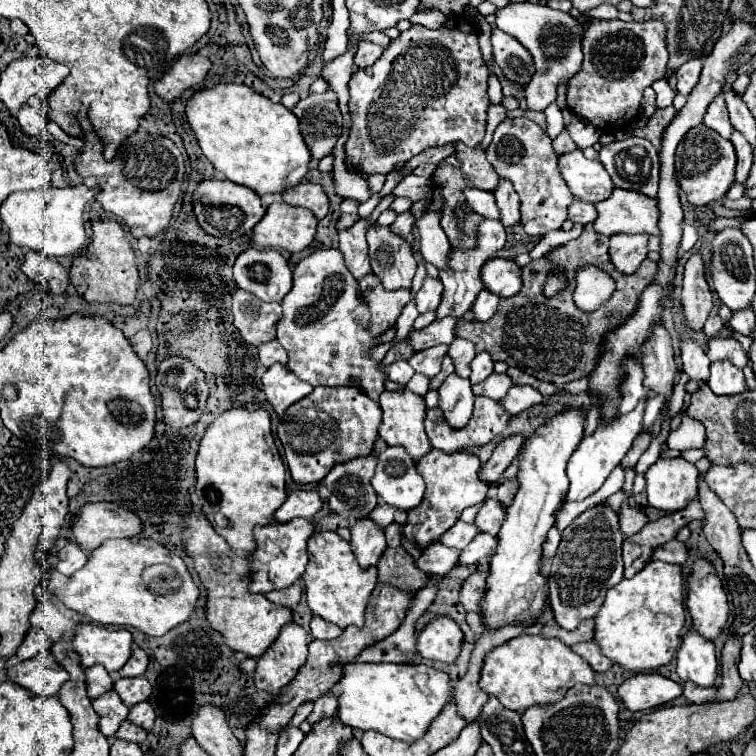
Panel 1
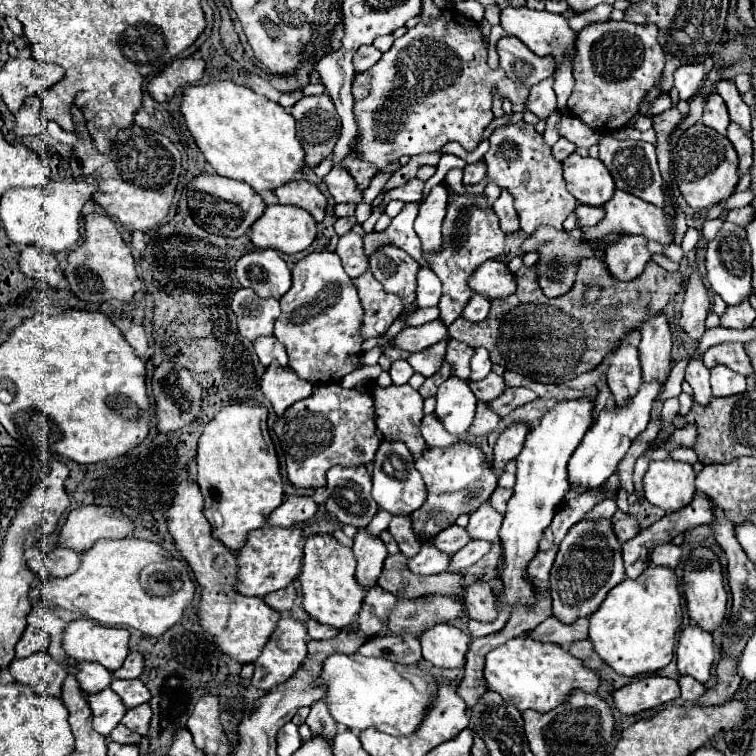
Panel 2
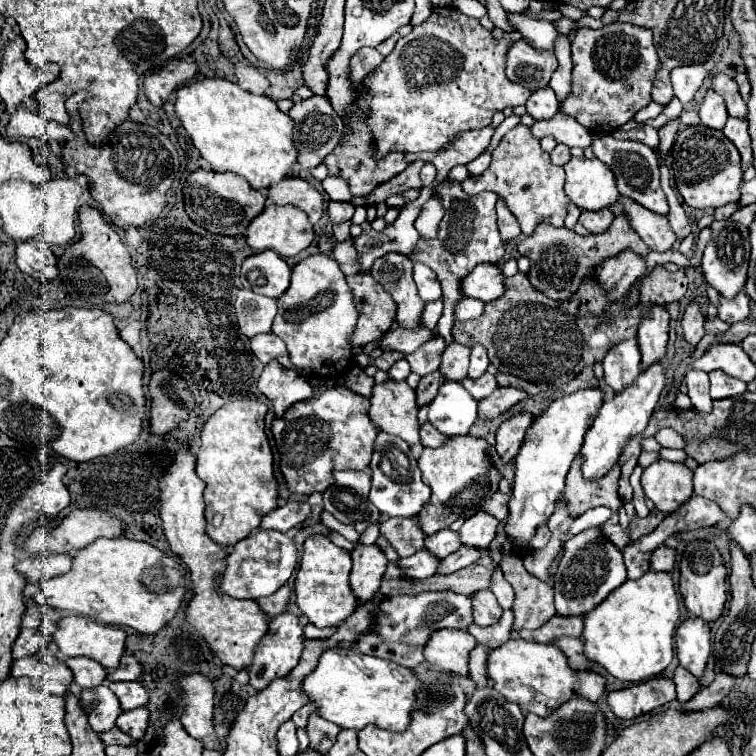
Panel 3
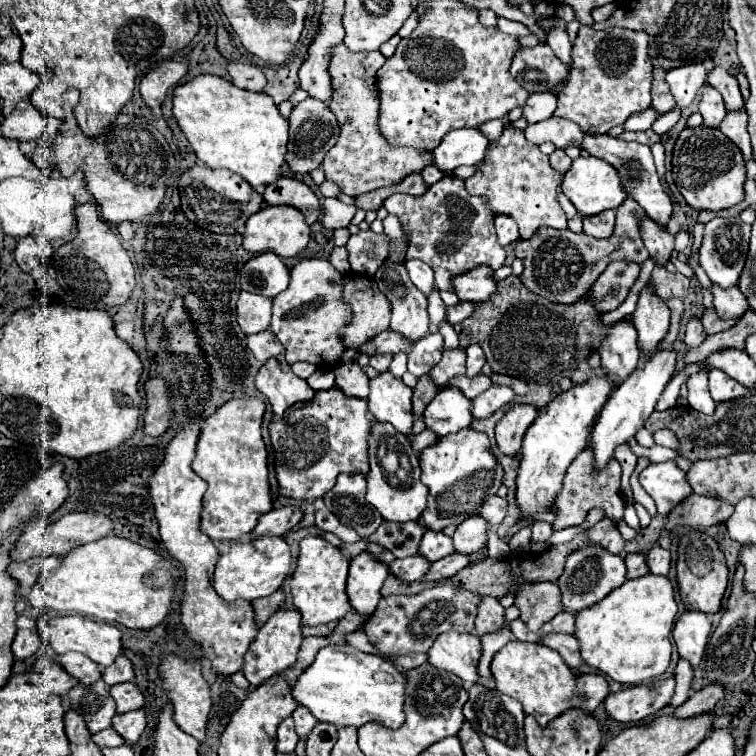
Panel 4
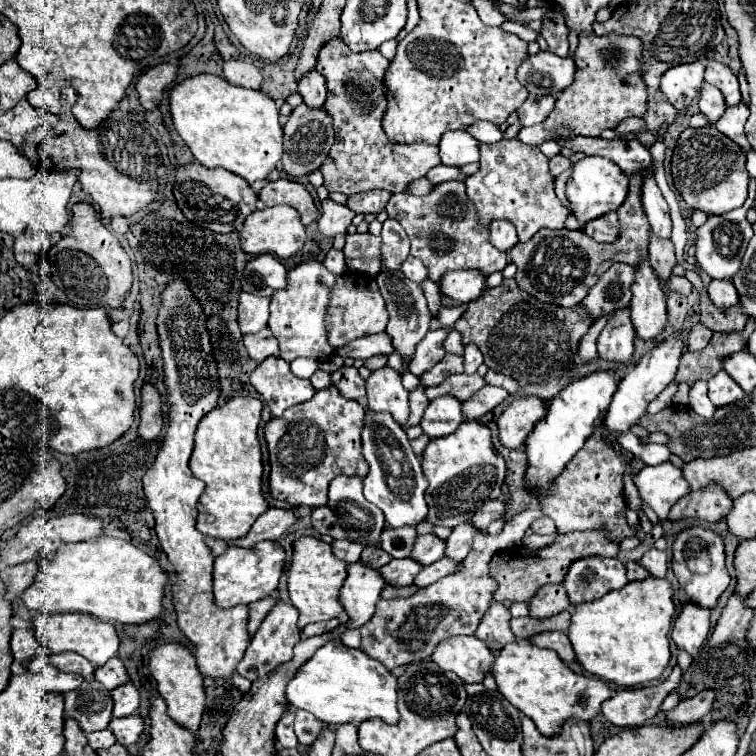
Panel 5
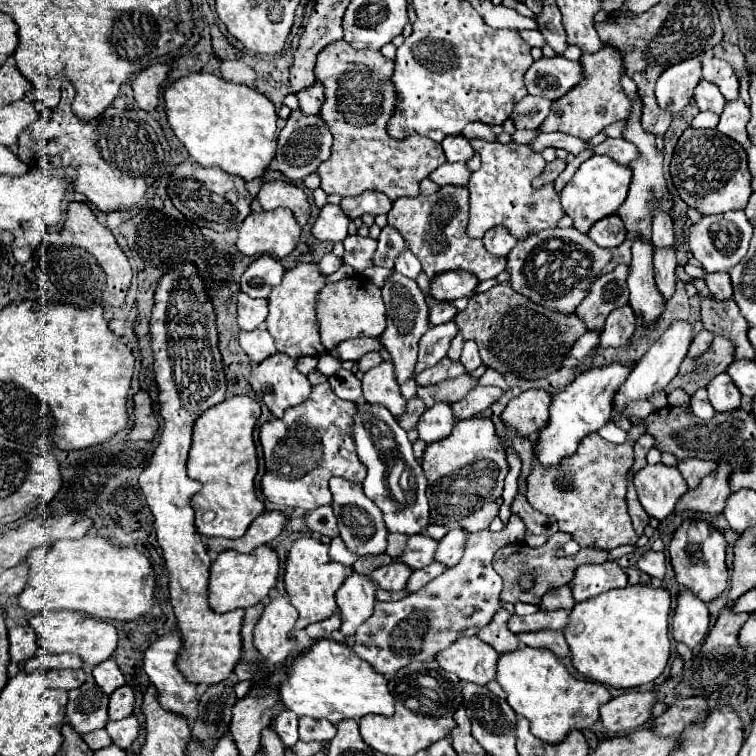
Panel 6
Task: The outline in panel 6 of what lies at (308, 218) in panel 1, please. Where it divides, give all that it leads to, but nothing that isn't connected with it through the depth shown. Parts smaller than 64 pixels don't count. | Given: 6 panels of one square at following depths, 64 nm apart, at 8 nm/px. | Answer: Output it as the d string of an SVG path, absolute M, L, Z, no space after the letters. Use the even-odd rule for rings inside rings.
M276 208L272 212L250 214L236 238L236 248L244 256L270 254L274 258L284 258L290 254L300 238L300 226L292 212L286 208Z

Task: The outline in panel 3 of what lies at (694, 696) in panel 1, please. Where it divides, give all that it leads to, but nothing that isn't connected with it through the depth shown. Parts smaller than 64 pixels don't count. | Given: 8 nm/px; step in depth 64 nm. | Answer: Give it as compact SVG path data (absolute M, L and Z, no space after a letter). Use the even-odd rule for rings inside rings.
M678 666L674 672L674 684L676 684L676 700L688 702L698 692L698 678L690 674L684 666Z

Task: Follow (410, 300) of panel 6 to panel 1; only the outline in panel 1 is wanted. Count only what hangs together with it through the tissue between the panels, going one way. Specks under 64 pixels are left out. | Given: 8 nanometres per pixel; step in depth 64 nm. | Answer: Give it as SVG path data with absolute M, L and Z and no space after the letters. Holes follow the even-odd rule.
M372 226L366 234L370 246L372 272L380 278L386 290L412 288L418 262L400 236L392 236L390 228Z

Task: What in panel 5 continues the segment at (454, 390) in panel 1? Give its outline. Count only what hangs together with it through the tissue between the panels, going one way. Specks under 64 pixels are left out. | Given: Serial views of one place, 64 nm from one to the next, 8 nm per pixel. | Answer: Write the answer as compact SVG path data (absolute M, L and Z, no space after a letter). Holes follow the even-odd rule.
M440 396L426 408L420 428L428 438L442 438L452 434L464 420L466 418L460 410L460 400L454 396Z

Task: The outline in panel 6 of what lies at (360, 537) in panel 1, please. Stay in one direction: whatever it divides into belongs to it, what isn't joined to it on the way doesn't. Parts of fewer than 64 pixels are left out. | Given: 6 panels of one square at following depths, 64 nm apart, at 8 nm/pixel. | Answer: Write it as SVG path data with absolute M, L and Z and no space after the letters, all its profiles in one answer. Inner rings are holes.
M352 572L342 588L336 592L336 604L340 610L340 634L342 638L350 638L354 636L356 628L368 620L368 616L372 616L374 610L374 594L376 594L376 584L364 576L364 574L356 574Z

